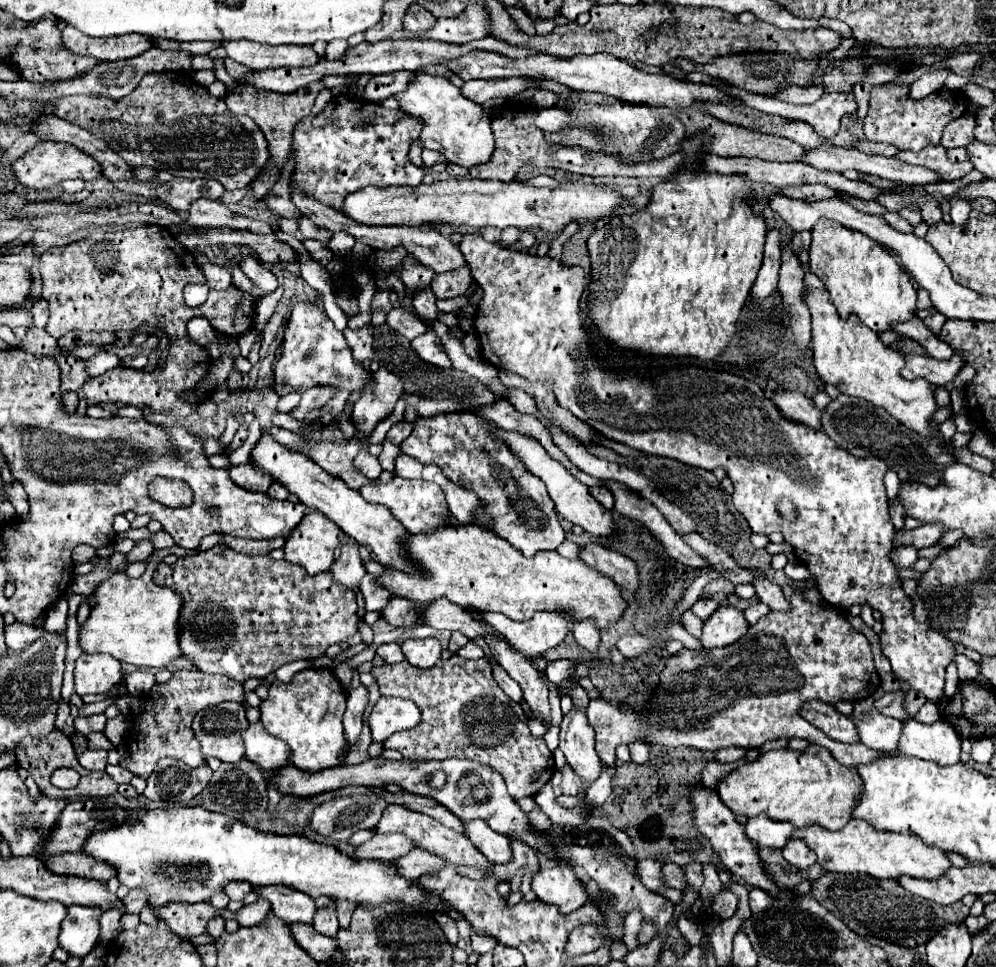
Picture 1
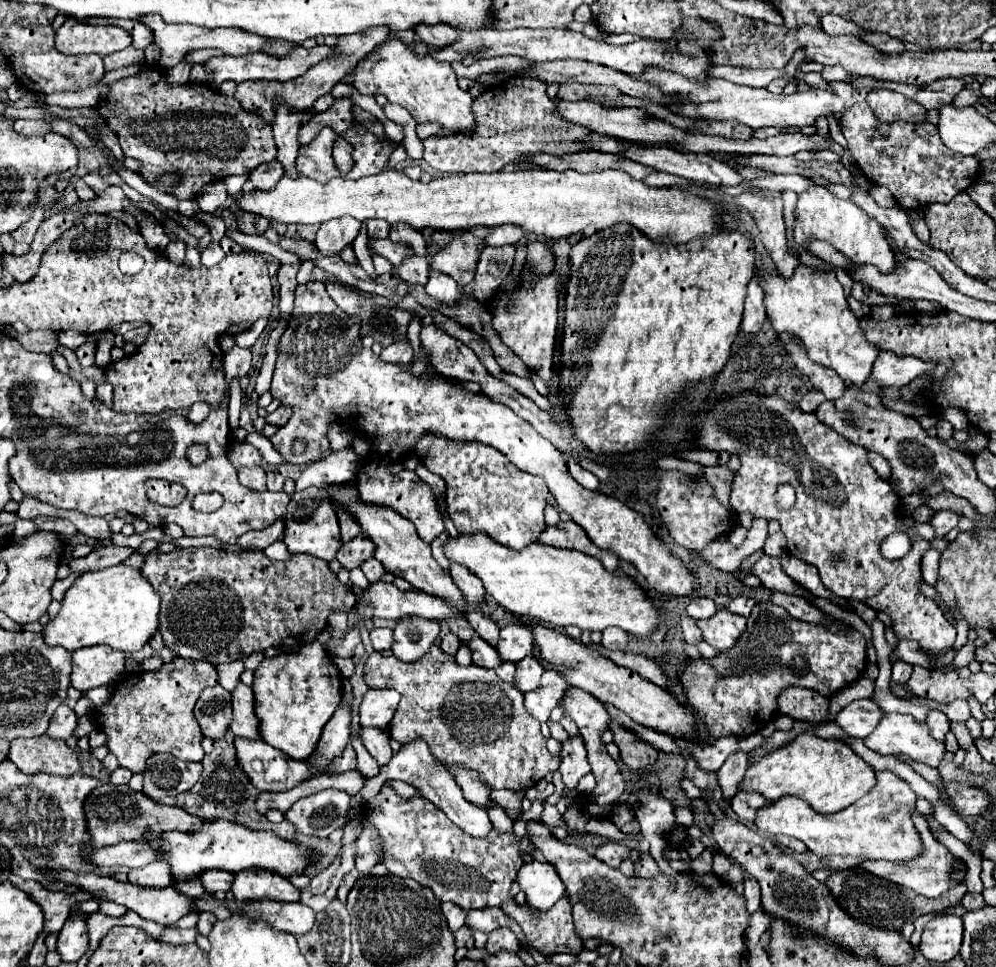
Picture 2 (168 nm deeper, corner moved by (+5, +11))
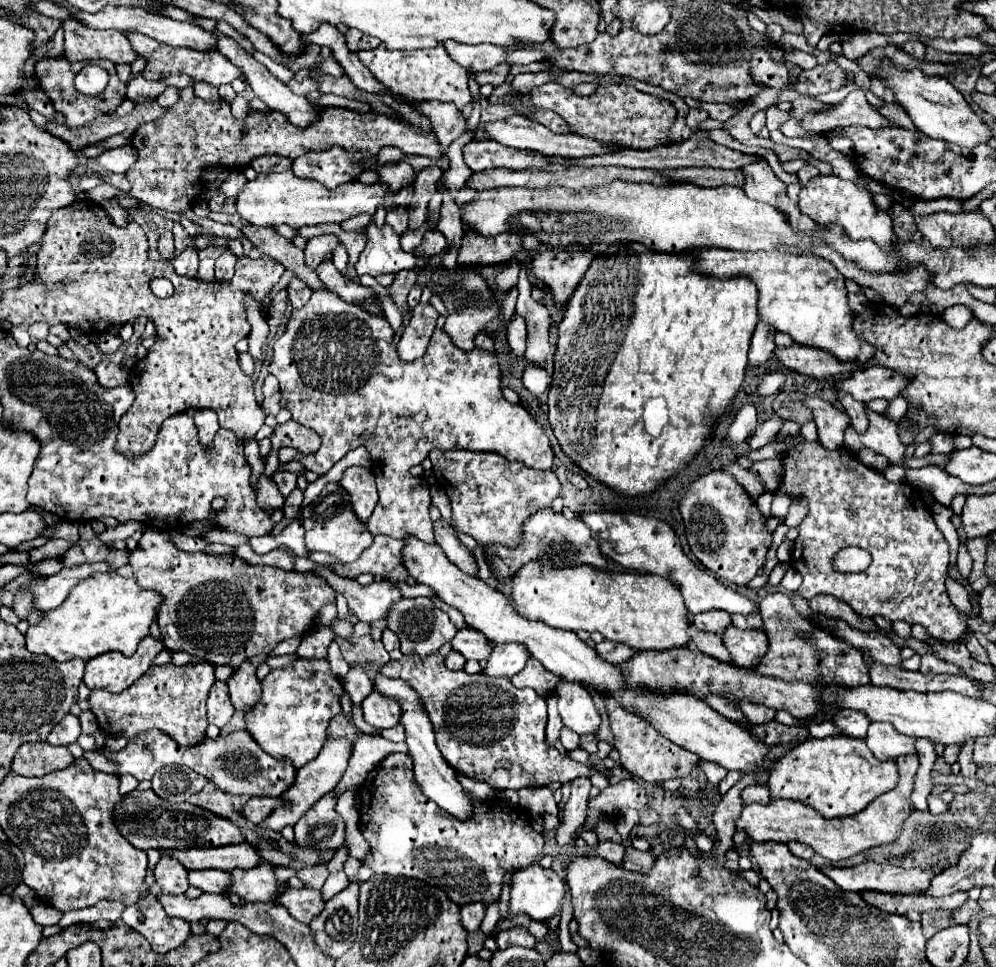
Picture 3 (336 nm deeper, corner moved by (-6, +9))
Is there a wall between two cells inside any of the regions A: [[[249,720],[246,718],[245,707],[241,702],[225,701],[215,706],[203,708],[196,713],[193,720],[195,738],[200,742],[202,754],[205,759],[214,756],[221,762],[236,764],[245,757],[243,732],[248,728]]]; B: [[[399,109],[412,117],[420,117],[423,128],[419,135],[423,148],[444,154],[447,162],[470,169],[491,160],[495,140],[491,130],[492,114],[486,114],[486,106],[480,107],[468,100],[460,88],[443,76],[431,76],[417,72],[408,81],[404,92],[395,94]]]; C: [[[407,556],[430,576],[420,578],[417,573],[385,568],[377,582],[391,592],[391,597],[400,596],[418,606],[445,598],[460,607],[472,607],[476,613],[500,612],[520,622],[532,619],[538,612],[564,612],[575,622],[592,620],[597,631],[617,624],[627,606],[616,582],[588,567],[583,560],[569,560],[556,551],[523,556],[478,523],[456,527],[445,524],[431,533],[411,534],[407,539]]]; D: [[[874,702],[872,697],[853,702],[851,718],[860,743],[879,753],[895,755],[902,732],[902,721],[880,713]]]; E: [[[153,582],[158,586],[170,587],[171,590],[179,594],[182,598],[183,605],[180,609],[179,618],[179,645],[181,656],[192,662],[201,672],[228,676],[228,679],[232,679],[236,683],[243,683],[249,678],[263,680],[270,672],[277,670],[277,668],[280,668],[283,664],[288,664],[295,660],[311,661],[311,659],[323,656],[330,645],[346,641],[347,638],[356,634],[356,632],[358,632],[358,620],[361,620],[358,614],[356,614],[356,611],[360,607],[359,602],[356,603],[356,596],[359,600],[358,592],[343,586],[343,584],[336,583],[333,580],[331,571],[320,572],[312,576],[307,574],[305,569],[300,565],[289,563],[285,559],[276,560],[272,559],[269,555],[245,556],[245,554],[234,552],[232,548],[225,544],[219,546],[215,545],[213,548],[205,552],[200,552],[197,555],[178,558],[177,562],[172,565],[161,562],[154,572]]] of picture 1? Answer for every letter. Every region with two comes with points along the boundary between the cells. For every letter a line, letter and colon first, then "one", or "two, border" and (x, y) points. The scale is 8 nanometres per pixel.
A: one
B: one
C: one
D: one
E: one

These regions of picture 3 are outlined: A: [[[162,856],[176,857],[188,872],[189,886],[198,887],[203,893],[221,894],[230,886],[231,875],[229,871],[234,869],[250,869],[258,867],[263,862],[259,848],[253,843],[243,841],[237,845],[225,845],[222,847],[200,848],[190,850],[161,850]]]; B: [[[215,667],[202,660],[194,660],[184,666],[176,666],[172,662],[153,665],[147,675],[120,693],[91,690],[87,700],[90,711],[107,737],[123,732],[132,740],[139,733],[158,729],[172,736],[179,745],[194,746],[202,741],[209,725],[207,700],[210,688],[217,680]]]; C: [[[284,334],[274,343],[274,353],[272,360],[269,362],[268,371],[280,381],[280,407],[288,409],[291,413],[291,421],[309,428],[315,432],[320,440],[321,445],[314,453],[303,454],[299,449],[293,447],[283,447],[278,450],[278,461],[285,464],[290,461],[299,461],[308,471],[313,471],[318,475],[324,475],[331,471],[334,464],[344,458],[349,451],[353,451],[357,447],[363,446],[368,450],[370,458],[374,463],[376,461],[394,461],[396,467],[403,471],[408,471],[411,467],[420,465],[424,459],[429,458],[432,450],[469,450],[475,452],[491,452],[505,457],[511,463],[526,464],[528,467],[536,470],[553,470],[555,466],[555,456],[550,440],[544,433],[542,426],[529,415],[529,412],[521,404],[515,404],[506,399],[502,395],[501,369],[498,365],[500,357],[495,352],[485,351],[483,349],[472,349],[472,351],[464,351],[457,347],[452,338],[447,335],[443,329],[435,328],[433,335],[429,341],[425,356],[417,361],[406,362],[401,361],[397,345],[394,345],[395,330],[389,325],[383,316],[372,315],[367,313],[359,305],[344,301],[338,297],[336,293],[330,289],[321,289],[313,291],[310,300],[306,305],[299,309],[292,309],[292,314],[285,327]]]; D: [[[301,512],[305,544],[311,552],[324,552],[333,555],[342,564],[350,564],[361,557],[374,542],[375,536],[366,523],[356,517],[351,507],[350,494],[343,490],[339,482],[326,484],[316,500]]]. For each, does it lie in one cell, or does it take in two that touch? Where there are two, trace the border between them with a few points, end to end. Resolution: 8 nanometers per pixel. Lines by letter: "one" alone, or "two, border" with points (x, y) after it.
A: two, border (189, 870), (218, 868), (228, 872)
B: one
C: one
D: one

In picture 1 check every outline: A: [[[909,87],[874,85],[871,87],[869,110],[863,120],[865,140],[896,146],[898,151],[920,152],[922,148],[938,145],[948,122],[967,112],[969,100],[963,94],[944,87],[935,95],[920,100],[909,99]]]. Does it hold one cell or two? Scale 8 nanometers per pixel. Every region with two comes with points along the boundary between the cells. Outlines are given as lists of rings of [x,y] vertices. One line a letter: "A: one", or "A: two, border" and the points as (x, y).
A: one

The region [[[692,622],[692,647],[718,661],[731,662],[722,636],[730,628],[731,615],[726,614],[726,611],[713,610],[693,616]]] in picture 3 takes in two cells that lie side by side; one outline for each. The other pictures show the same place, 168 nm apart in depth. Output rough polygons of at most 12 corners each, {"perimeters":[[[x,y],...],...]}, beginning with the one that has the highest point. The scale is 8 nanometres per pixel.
{"perimeters":[[[713,610],[693,616],[692,629],[723,635],[731,615]],[[692,629],[691,645],[731,662],[721,634]]]}

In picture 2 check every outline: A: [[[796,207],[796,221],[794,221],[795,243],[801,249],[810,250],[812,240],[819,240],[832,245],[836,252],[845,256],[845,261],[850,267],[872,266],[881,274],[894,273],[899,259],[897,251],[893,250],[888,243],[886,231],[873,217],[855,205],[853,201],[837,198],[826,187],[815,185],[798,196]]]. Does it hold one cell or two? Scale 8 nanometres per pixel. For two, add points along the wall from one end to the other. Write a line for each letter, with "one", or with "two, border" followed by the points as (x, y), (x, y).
A: one

